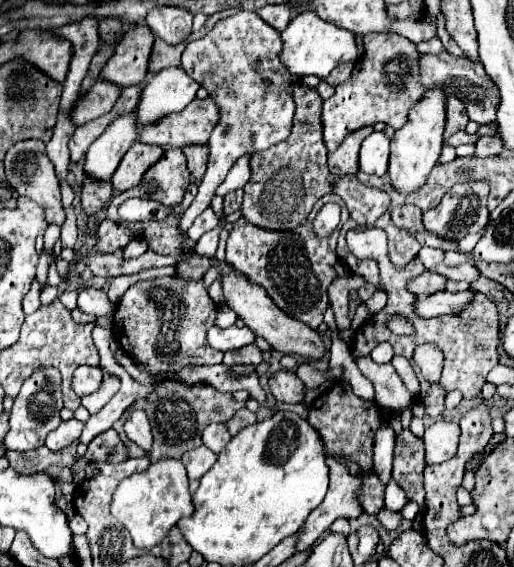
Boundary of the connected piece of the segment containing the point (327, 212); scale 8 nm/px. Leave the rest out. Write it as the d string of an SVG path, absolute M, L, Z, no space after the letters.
M325 203L317 217L313 219L313 233L317 237L329 237L337 225L339 225L339 215L341 215L341 209L337 203Z

